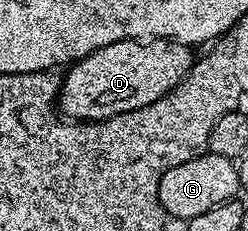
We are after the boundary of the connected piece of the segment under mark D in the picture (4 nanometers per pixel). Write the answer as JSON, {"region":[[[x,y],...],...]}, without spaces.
{"region":[[[121,40],[112,42],[83,60],[69,65],[70,92],[80,94],[80,107],[95,121],[107,120],[116,114],[136,110],[156,102],[186,77],[196,59],[191,45],[178,40]]]}

